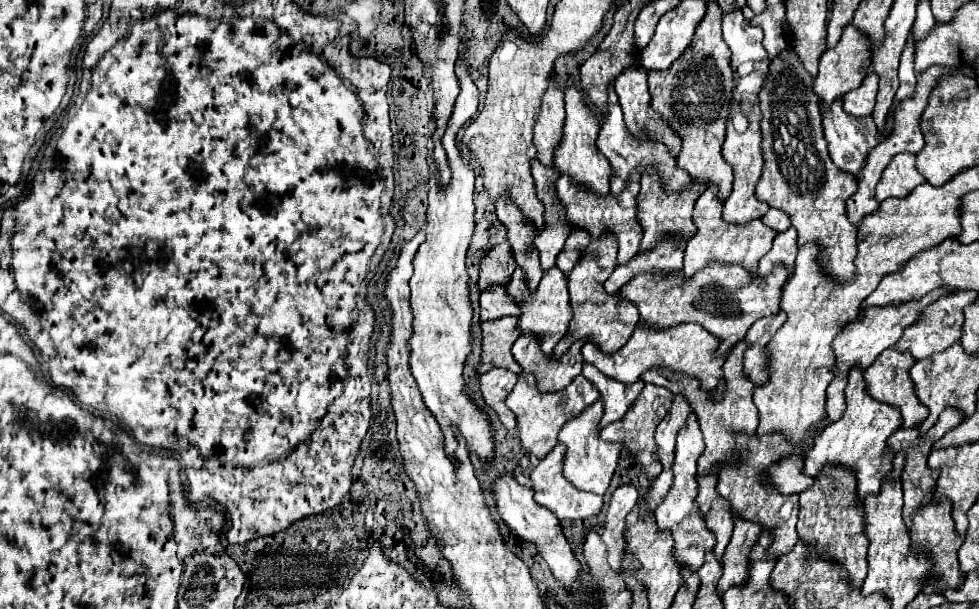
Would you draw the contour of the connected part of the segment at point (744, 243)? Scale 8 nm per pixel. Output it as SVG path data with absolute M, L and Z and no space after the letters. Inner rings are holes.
M708 187L700 199L694 205L692 223L696 225L694 237L686 243L684 249L684 277L690 279L696 271L702 271L710 261L740 265L750 275L756 275L758 261L766 255L766 251L772 247L772 239L776 233L766 227L760 219L754 219L748 225L728 225L722 221L722 203L716 199L716 189Z

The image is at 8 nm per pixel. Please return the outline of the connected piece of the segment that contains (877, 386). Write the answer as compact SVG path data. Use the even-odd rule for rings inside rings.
M894 347L882 351L876 361L864 371L864 381L866 381L866 391L872 399L880 401L880 403L886 403L886 405L892 405L900 411L902 415L902 429L910 429L910 427L918 427L926 417L928 417L928 409L924 405L918 403L918 397L914 395L914 383L908 375L910 367L914 365L916 361L912 359L912 355L908 355L908 351L904 353L898 353Z

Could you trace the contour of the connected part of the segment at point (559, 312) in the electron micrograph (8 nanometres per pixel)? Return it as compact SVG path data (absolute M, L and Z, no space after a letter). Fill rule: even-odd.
M552 267L540 281L538 289L534 295L528 293L528 287L524 283L524 273L522 269L516 269L512 273L512 279L510 283L506 285L506 293L516 299L516 305L520 307L520 317L518 317L518 331L520 333L532 333L538 343L540 343L540 349L546 357L552 357L552 349L556 347L556 343L564 337L566 329L568 329L568 323L572 319L572 307L568 303L568 287L566 287L566 277L562 275L562 271L558 267Z

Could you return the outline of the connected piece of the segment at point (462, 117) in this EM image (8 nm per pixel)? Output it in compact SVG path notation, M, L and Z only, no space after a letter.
M464 65L456 67L460 79L460 95L456 97L454 111L448 119L446 133L442 137L442 145L448 155L448 165L452 171L450 185L440 191L436 183L436 165L430 165L430 193L428 193L428 229L426 241L414 255L414 275L410 279L410 307L412 307L412 337L410 345L410 371L418 383L422 399L426 407L438 419L444 435L446 435L446 451L454 453L456 441L450 431L450 425L456 423L460 433L470 441L472 451L486 463L492 457L494 443L490 425L486 415L470 401L464 393L462 367L472 347L470 323L472 323L472 307L468 301L468 273L466 273L466 251L470 245L470 237L474 233L474 171L462 163L460 151L456 147L458 129L476 113L478 109L478 89Z

